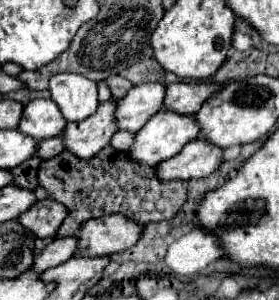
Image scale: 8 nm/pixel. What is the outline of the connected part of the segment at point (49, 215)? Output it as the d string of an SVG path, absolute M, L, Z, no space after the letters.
M40 199L24 215L18 215L18 223L36 237L54 237L64 217L68 215L66 207L52 199Z

